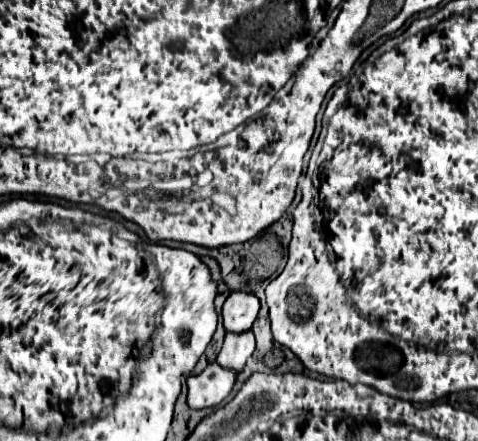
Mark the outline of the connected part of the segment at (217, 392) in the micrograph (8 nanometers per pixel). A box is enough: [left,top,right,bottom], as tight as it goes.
[187,363,235,411]

